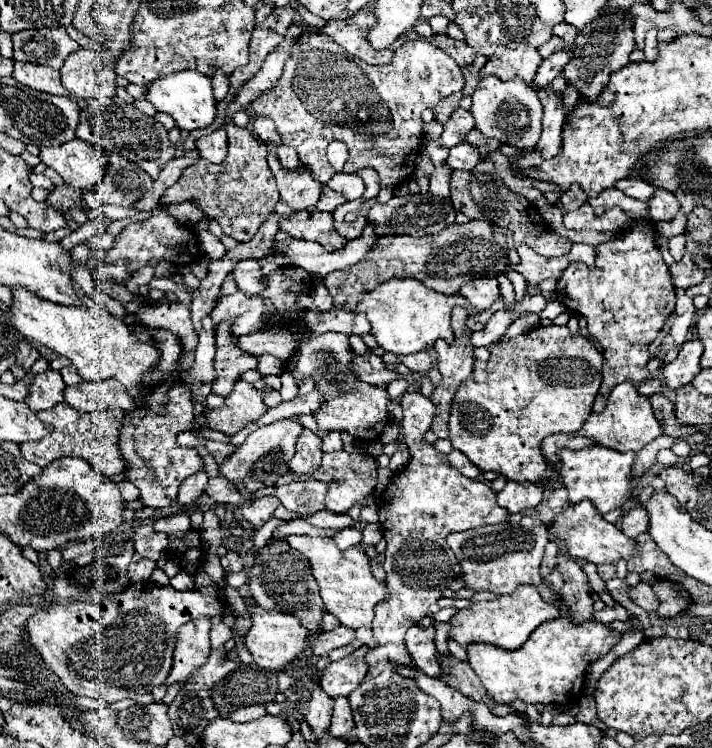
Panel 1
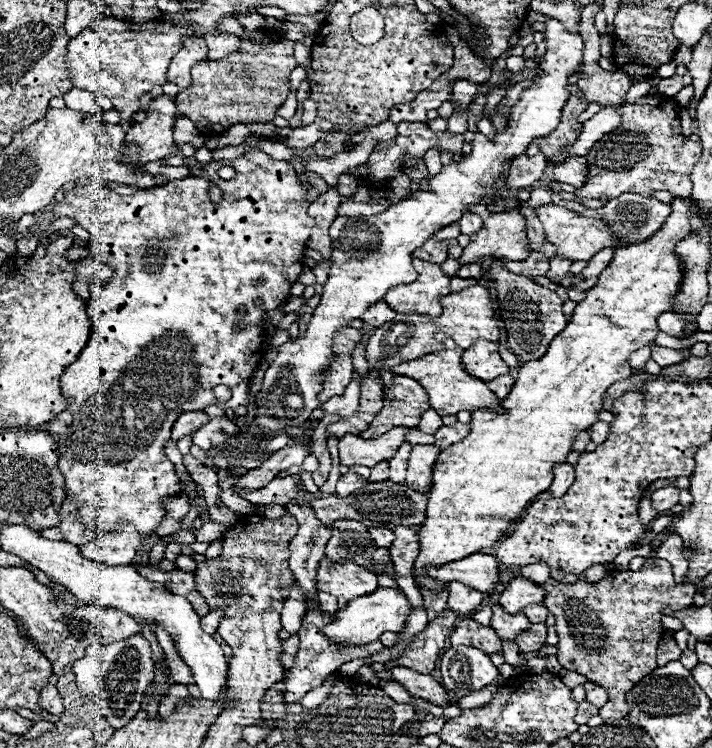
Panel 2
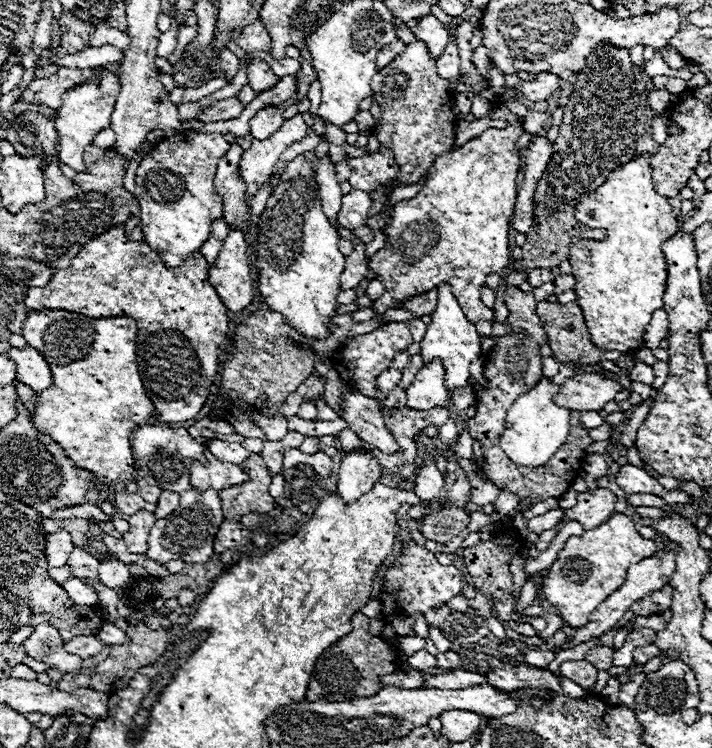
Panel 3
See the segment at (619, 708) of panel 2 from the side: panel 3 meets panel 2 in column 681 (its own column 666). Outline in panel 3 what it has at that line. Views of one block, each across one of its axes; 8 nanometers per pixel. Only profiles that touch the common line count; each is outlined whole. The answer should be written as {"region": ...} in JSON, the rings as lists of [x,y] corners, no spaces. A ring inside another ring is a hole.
{"region":[[[664,586],[660,590],[650,592],[648,596],[636,600],[636,604],[632,604],[632,612],[634,614],[660,614],[664,610],[670,610],[670,602],[672,602],[672,586]]]}

